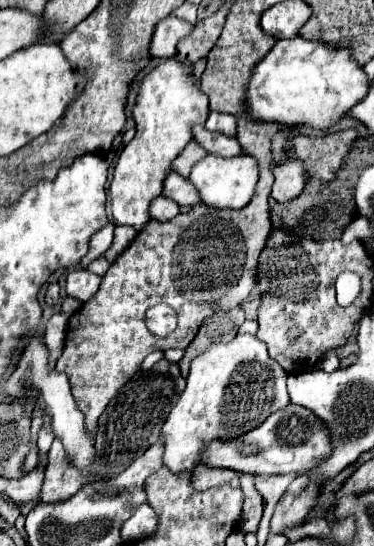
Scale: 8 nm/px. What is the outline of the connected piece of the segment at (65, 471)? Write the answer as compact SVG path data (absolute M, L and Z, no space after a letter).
M56 438L52 442L52 448L48 452L48 468L46 478L42 486L42 502L60 502L76 494L84 484L84 476L80 470L74 470L70 466L70 460L66 458L66 448Z

